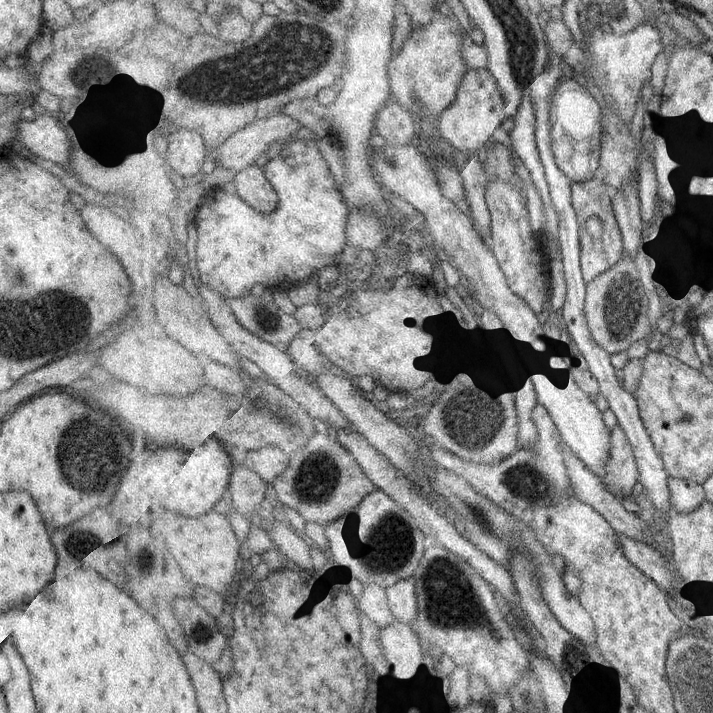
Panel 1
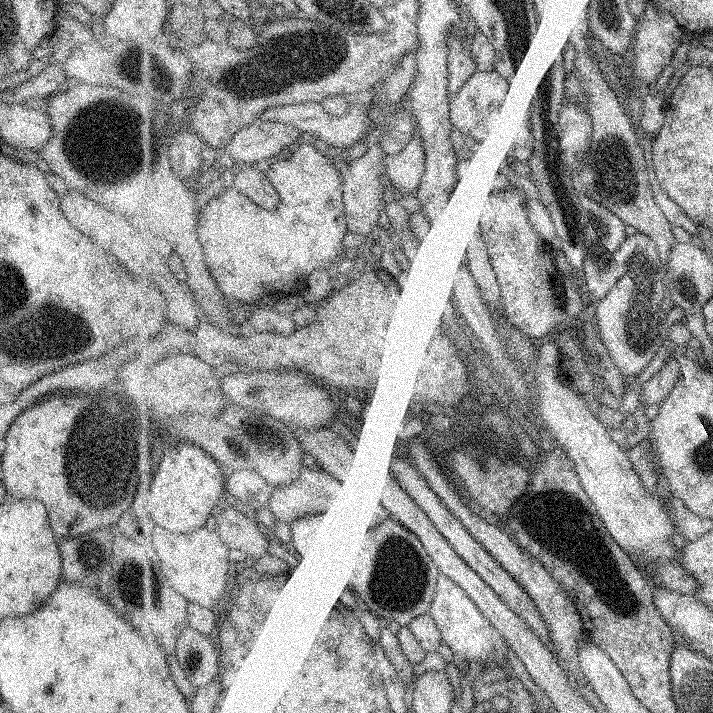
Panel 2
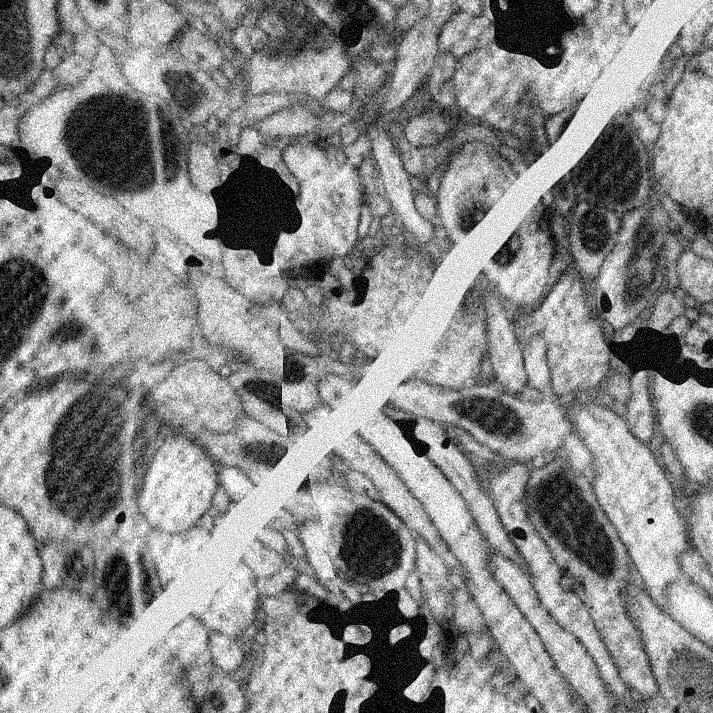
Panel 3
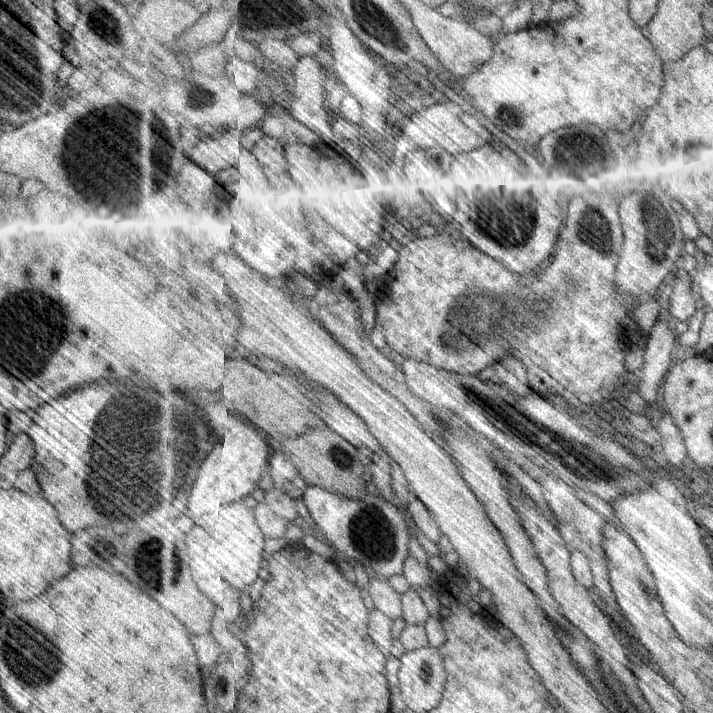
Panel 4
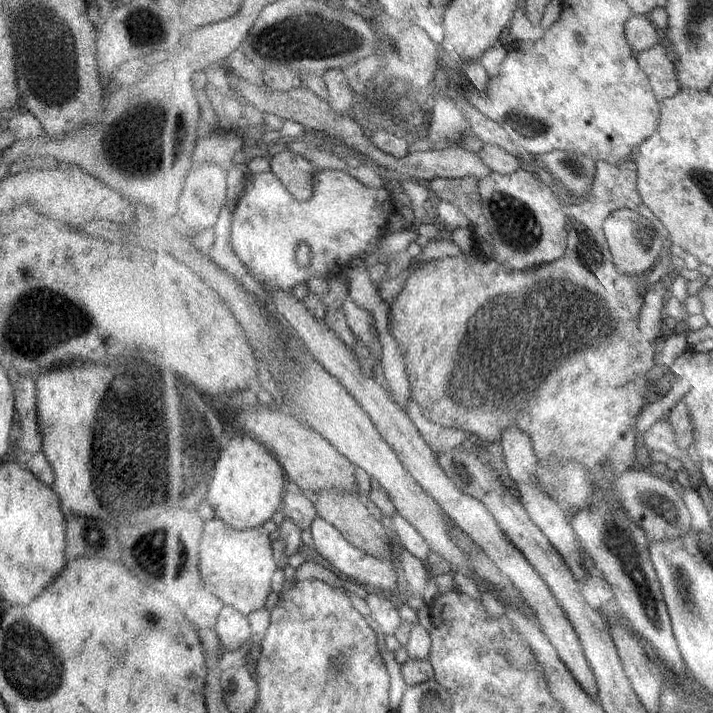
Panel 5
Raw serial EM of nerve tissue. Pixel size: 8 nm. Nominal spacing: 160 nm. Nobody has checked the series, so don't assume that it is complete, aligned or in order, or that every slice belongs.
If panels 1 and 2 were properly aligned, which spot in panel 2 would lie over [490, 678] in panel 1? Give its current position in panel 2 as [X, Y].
[506, 709]

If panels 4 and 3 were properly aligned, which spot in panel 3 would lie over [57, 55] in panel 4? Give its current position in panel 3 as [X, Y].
[61, 42]

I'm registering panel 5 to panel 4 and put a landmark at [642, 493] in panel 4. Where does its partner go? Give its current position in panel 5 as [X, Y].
[648, 513]

